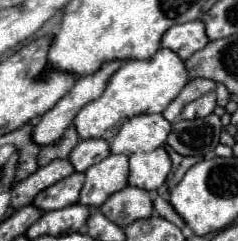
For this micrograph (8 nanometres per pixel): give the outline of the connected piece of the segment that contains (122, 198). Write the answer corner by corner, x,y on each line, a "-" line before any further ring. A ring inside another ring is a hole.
127,185
125,189
113,193
99,209
109,221
113,221
115,225
129,225
137,221
137,219
147,219
153,213
153,201
151,201
151,193
147,193
145,189
139,187
131,187

